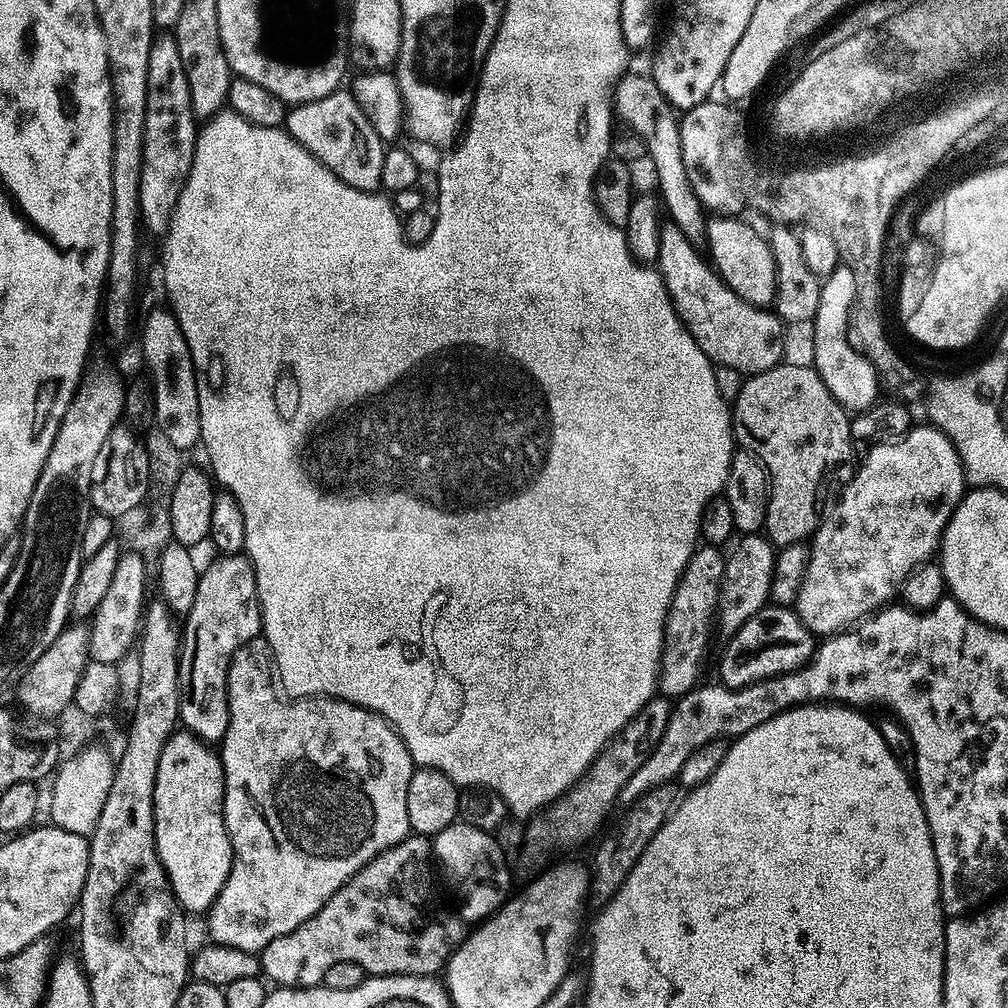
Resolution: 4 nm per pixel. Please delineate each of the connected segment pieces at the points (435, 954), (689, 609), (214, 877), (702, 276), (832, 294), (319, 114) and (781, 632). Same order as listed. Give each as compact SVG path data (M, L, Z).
M410 834L405 840L395 844L393 848L387 848L382 854L373 858L370 863L364 865L362 870L358 870L358 874L350 877L334 894L334 898L330 898L330 902L326 902L322 906L322 910L318 910L318 914L314 914L306 922L302 922L302 926L298 926L290 934L282 934L278 938L274 938L274 942L270 942L264 947L264 951L259 953L263 975L269 981L272 979L271 983L276 986L315 988L323 981L326 970L330 970L330 966L334 966L334 962L358 962L364 967L365 973L374 976L430 976L439 973L439 968L441 971L447 965L452 953L463 944L466 935L466 929L464 929L466 924L453 909L451 912L440 901L440 896L436 893L436 884L432 881L432 864L434 868L434 844L427 836Z
M700 546L693 552L690 562L686 562L664 619L664 641L658 673L658 692L661 697L679 698L697 687L700 663L708 648L708 631L714 628L714 609L724 577L725 559L725 553L719 547Z
M177 730L166 742L162 758L158 758L158 774L154 782L154 826L156 852L172 884L172 892L185 913L207 913L218 898L232 869L232 839L224 824L224 763L207 743L187 730Z
M671 222L660 224L660 241L656 264L676 308L676 315L713 365L736 368L741 374L770 370L784 359L785 325L775 311L755 308L725 286L714 267L700 258L697 245L691 244Z
M843 266L835 268L831 274L823 277L816 318L810 326L814 330L814 367L817 374L845 410L859 414L877 403L876 395L882 392L882 385L876 375L876 367L868 361L850 335L850 321L857 304L854 274Z
M337 90L321 100L295 105L287 113L286 130L350 187L363 192L376 192L381 187L386 144L352 97L351 91Z
M788 606L759 608L727 641L720 660L719 683L725 688L747 688L757 680L771 680L785 672L797 671L814 655L813 633Z

